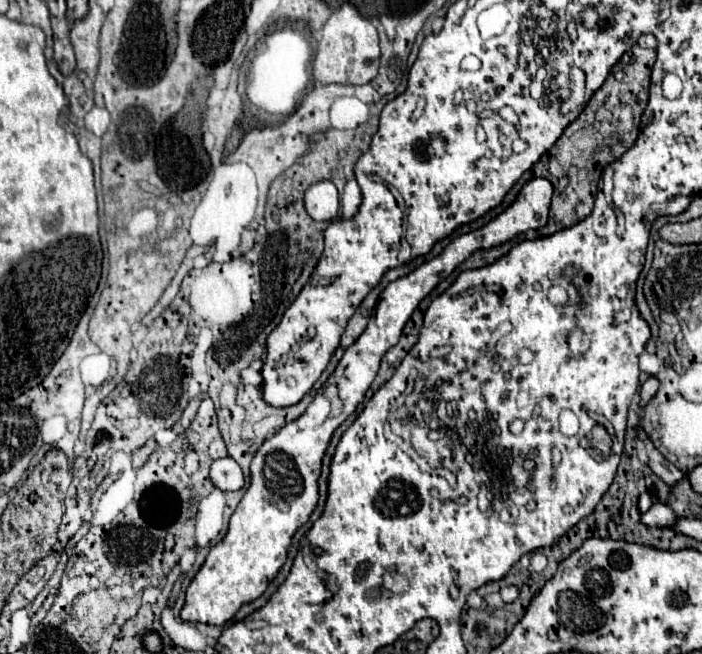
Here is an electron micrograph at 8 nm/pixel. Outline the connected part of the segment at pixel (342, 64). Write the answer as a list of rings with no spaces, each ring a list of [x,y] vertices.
[[[352,5],[338,7],[318,35],[318,49],[314,57],[314,81],[322,85],[338,83],[352,85],[354,81],[372,81],[378,73],[378,33],[370,19],[364,19]]]

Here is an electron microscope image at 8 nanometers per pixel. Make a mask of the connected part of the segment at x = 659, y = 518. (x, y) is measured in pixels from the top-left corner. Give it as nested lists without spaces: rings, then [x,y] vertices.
[[[654,503],[650,511],[642,515],[642,523],[652,527],[668,527],[668,525],[674,525],[676,519],[678,519],[676,513],[668,505],[662,505],[662,503]]]

